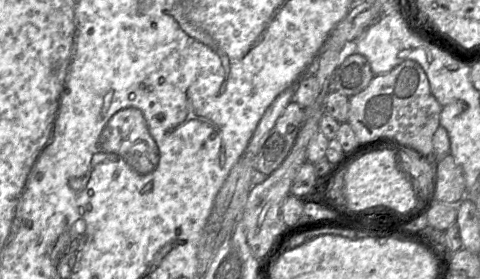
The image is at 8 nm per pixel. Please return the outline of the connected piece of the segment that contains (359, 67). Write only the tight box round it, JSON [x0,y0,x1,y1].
[329,53,373,97]

